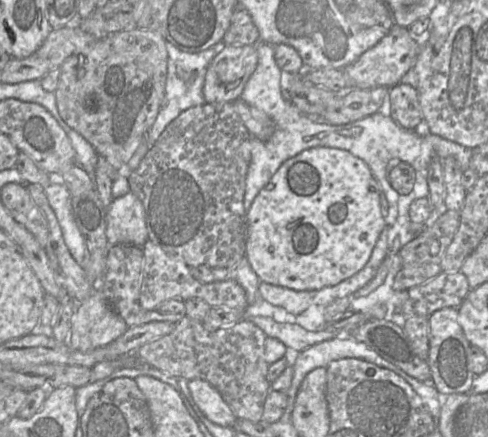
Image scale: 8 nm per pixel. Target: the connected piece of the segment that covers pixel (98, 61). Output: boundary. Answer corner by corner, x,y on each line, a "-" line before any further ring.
134,29
107,35
75,53
60,65
56,104
63,121
84,137
116,170
124,170
155,122
165,97
167,78
165,39
157,32

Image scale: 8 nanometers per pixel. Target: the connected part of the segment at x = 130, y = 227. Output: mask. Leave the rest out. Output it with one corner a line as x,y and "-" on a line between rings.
133,192
114,198
106,208
106,237
110,245
142,247
148,240
143,205

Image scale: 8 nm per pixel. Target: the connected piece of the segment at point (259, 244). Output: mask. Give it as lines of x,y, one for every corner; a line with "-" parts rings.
315,147
306,149
286,160
272,176
269,183
255,197
246,214
248,236
245,256
251,268
260,279
260,282
293,290
318,290
324,287
334,286
359,272
368,263
385,226
385,220
381,212
380,192
380,185
369,166
362,159
346,150
330,147

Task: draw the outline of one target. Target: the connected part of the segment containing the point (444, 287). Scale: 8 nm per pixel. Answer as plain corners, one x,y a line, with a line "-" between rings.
458,271
441,272
424,284
403,291
395,290
395,293
405,292
407,294
407,299
400,304
400,313
409,319
413,316
429,317
435,311
446,307
458,308
470,290
466,276
461,271

